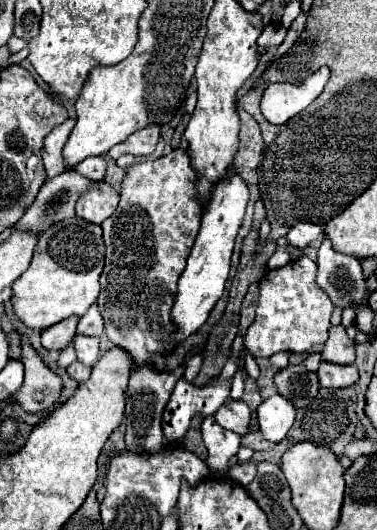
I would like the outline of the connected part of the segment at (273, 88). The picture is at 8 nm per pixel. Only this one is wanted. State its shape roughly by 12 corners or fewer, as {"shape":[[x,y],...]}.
{"shape":[[321,68],[301,84],[269,84],[261,112],[285,124],[303,112],[331,76]]}

